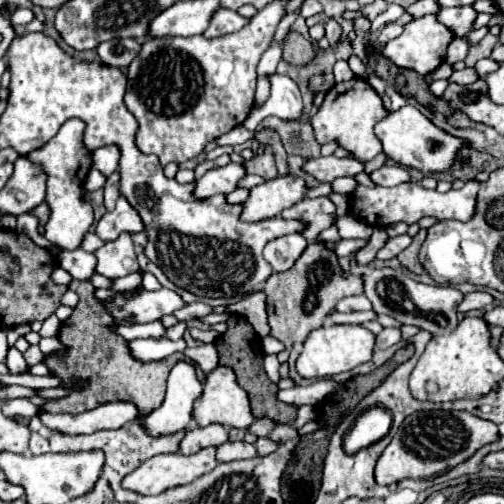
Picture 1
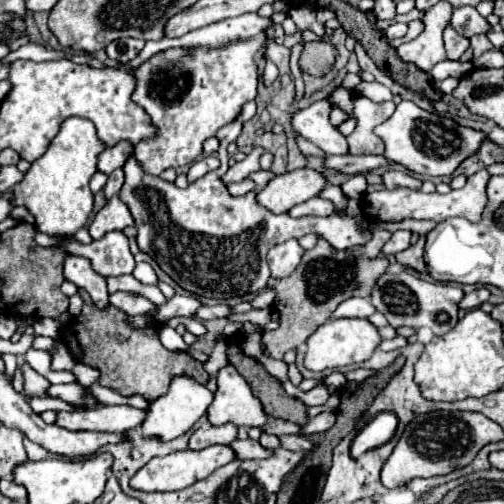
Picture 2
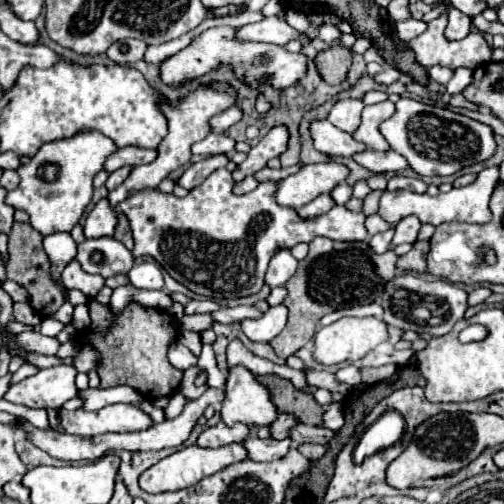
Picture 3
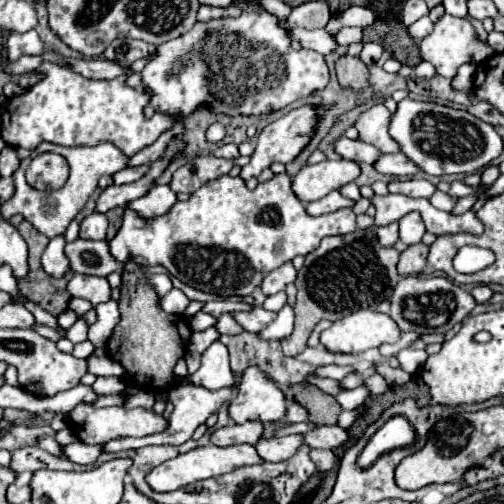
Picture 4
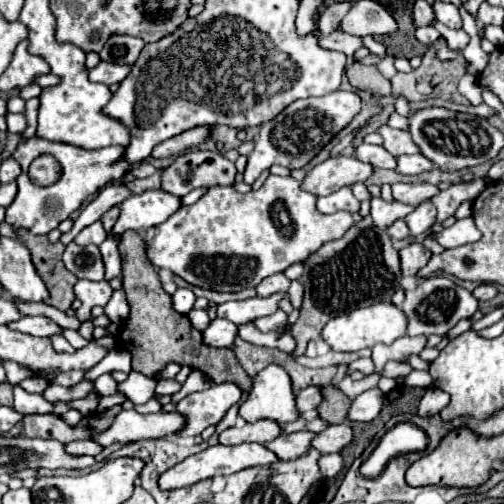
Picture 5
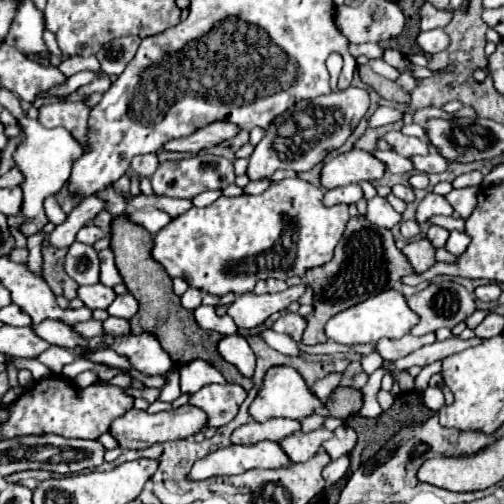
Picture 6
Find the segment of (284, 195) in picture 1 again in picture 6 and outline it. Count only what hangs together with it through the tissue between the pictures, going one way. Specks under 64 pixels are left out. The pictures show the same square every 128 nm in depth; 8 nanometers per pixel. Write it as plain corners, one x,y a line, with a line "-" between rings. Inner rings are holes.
352,148
346,154
340,154
324,164
320,182
324,188
338,188
354,182
374,182
384,176
384,162
376,160
374,154

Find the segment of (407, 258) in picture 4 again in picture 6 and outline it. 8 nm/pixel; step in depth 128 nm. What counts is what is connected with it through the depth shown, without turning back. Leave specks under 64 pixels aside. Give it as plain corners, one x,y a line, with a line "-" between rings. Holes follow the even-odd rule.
428,238
410,242
408,246
404,246
402,252
410,258
410,264
412,264
414,272
418,272
418,274
426,272
428,268
432,268
432,264
436,264
436,262
434,262
434,252
436,252
436,248
432,246
432,242
430,242

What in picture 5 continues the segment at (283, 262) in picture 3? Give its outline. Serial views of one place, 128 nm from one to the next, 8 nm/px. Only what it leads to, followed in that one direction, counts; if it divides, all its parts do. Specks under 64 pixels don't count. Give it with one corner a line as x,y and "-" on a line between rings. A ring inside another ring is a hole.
274,274
274,276
268,276
264,278
258,286
256,286
256,292
260,296
272,296
276,292
286,292
290,286
290,280
284,276
284,274

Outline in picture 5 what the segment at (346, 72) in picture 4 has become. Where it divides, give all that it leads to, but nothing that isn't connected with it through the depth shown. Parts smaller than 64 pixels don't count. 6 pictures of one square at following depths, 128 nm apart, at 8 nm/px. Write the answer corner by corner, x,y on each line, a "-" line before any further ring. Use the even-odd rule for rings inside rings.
352,62
346,66
346,76
354,88
366,90
374,96
388,96
392,92
390,80
386,80
376,66
364,66
360,62

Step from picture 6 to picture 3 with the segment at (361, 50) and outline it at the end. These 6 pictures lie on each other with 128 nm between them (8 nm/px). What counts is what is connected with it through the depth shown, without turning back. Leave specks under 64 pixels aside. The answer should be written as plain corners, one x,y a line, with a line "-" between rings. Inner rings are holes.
272,16
272,18
264,18
262,22
256,24
246,24
244,28
240,28
240,32
236,34
240,40
256,40
256,42
272,42
272,44
288,44
290,40
300,40
302,46
310,44
312,40
308,38
308,34
300,34
298,30
294,30
292,26
286,24
286,20

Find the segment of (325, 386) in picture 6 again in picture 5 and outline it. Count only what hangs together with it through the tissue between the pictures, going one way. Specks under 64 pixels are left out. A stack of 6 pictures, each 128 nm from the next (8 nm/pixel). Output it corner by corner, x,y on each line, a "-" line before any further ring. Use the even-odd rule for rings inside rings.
308,386
296,394
296,404
300,412
312,410
316,408
316,404
320,404
320,388
322,386

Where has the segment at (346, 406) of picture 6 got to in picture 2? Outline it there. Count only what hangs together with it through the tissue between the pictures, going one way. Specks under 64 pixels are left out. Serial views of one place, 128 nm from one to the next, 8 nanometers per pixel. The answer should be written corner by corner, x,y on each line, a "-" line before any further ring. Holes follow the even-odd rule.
236,334
236,336
228,338
228,342
230,342
228,360
246,378
246,382
250,384
254,394
260,398
266,414
274,416
274,418
284,418
284,420
290,420
294,424
304,426
308,422
308,412
306,412
308,408
300,400
288,396
284,392
284,388
282,388
282,382
272,378
270,374
266,374
266,370
262,368
260,362
252,360
252,358
246,358
236,348
236,344
240,340
242,340
242,334

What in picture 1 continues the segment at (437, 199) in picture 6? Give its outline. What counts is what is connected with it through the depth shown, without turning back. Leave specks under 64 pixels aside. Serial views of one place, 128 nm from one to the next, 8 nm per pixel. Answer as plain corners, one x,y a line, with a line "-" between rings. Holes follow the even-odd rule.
402,234
402,236
394,236
394,238
390,238
388,242
386,242
386,246
378,252
378,258
380,260
388,260
388,258
394,258
394,256
398,256
404,248
408,248
410,246
410,242
412,242
412,238
408,236
408,234

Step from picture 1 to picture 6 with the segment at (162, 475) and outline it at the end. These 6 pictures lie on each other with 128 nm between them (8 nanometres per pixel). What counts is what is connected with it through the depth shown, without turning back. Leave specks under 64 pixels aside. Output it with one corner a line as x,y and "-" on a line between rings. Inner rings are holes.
260,442
252,446
228,446
198,460
188,478
206,480
210,476
234,476
252,468
288,468
292,460
278,442

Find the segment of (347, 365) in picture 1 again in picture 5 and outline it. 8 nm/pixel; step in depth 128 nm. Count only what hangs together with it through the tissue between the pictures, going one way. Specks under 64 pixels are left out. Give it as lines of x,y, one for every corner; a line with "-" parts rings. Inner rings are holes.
378,302
366,308
356,308
350,314
342,314
332,318
324,330
322,330
322,338
326,340
326,344
332,350
338,352
356,352
362,348
372,348
378,342
384,344
392,344
394,340
402,338
406,334
406,326
408,326
408,318
404,316
402,308
398,308
392,302

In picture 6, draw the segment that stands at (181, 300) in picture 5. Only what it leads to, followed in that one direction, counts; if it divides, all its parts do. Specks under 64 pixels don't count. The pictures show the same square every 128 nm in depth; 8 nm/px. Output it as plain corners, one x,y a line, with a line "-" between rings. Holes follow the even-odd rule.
188,288
188,290
182,294
182,306
184,306
184,308
194,310
194,308
198,308
200,304
202,304
202,292
200,292
200,290

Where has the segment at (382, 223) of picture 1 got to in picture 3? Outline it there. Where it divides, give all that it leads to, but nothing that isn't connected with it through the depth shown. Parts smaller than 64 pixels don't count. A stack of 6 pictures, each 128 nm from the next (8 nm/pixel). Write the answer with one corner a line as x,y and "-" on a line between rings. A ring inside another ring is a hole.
492,166
492,168
484,168
476,182
472,182
470,186
466,188
452,188
450,192
446,194
438,194
438,196
428,196
428,194
416,194
416,192
410,192
410,190
396,190
396,192
390,192
390,190
384,190
382,192
382,198
380,198
380,210
378,214
390,224
390,226
396,226
402,218
414,214
420,218
422,224
434,224
434,226
440,226
444,222
468,222
468,224
486,224
492,214
488,210
488,202
490,202
490,196
492,196
492,190
494,190
494,184
500,176
500,168
498,166

